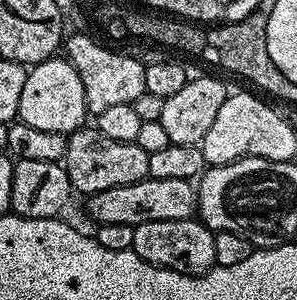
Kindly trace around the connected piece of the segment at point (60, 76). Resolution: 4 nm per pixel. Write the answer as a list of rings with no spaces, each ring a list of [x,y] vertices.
[[[55,55],[27,72],[24,91],[20,94],[17,120],[37,130],[72,134],[87,124],[88,110],[84,99],[84,83],[76,75],[76,67],[65,56]]]

